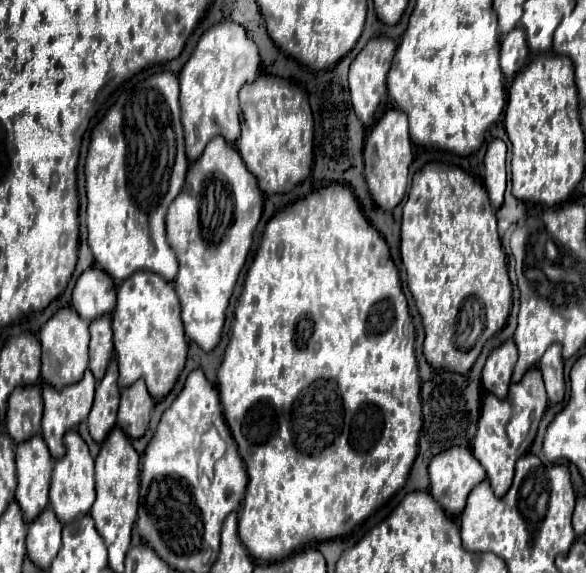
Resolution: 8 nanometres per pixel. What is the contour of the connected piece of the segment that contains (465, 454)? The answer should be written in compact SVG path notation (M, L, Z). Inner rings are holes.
M454 446L454 448L448 448L448 450L440 452L436 458L432 458L432 462L428 466L428 474L430 474L430 494L432 494L432 498L452 518L458 518L462 514L470 490L486 478L484 468L474 458L472 450L466 448L466 446Z

